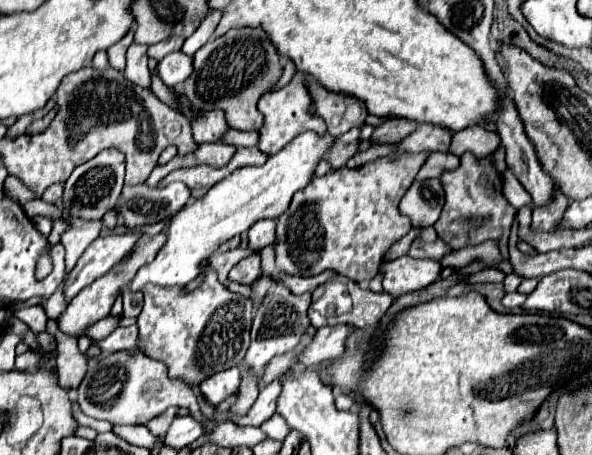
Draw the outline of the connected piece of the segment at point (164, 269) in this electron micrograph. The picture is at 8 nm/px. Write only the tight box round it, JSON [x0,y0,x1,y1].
[132,131,332,291]

